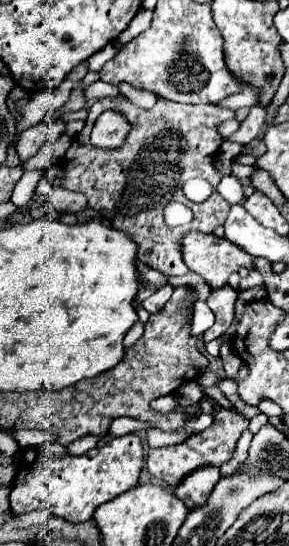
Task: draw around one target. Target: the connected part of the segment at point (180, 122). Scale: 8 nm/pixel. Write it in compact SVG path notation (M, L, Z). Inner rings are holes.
M123 94L115 98L101 98L91 106L85 128L73 138L73 144L65 154L65 178L61 186L83 192L89 206L101 212L107 224L127 232L139 244L137 258L141 262L165 274L187 274L189 270L183 266L183 256L179 254L179 238L191 230L213 232L215 226L225 222L227 210L231 210L231 204L217 192L223 174L215 168L221 146L219 124L229 118L235 118L235 112L219 104L193 106L157 98L151 110L141 110ZM105 110L125 112L133 126L125 144L113 152L101 152L89 142L91 128L97 116ZM189 178L205 178L213 186L211 196L199 204L187 200L183 194L183 184ZM169 202L181 202L189 206L195 214L193 222L177 228L167 226L163 220L163 210Z

